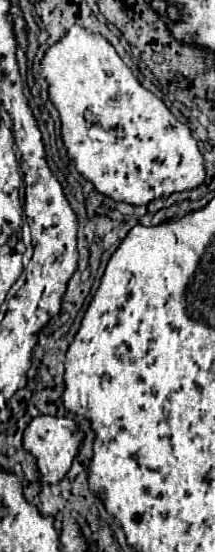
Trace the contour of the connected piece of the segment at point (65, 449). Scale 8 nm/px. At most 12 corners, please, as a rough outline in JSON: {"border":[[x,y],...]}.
{"border":[[39,415],[23,433],[41,481],[69,471],[85,433],[73,419]]}

